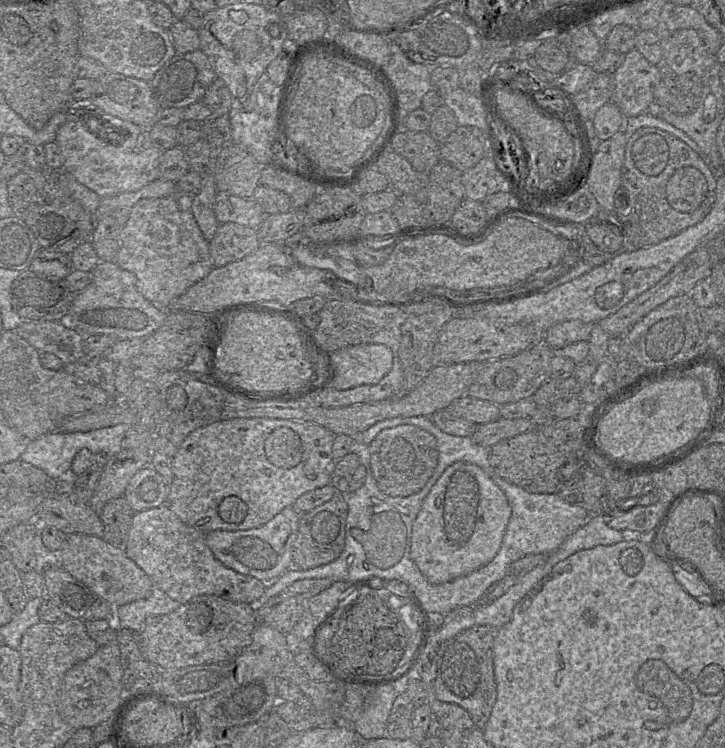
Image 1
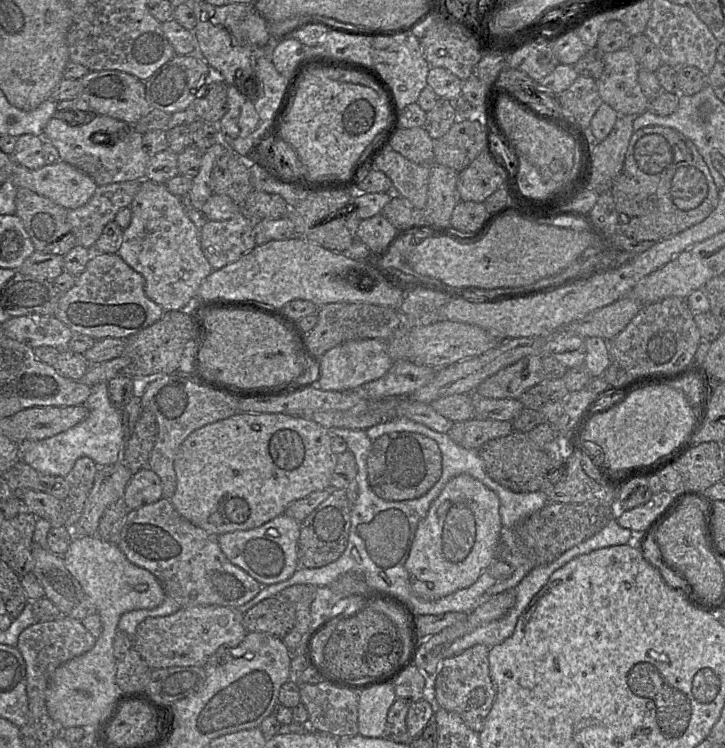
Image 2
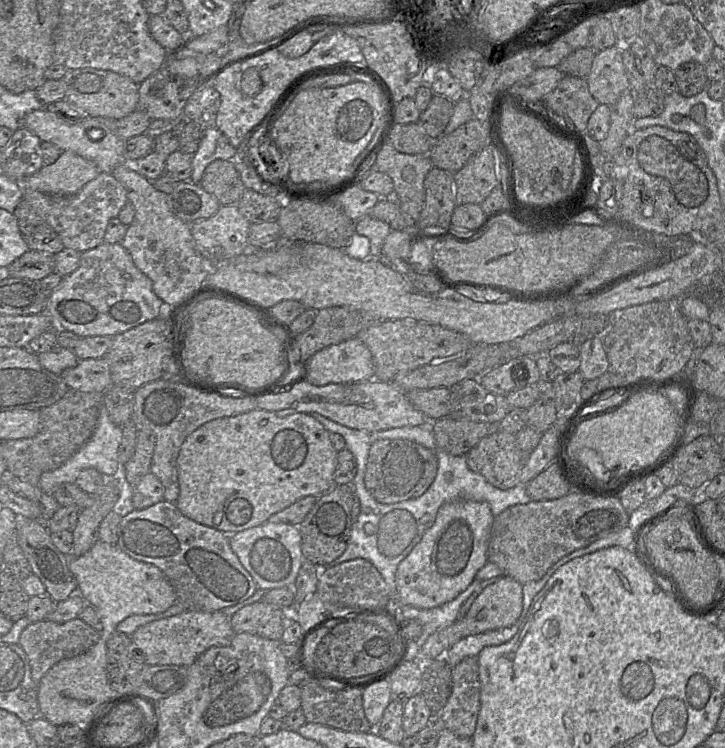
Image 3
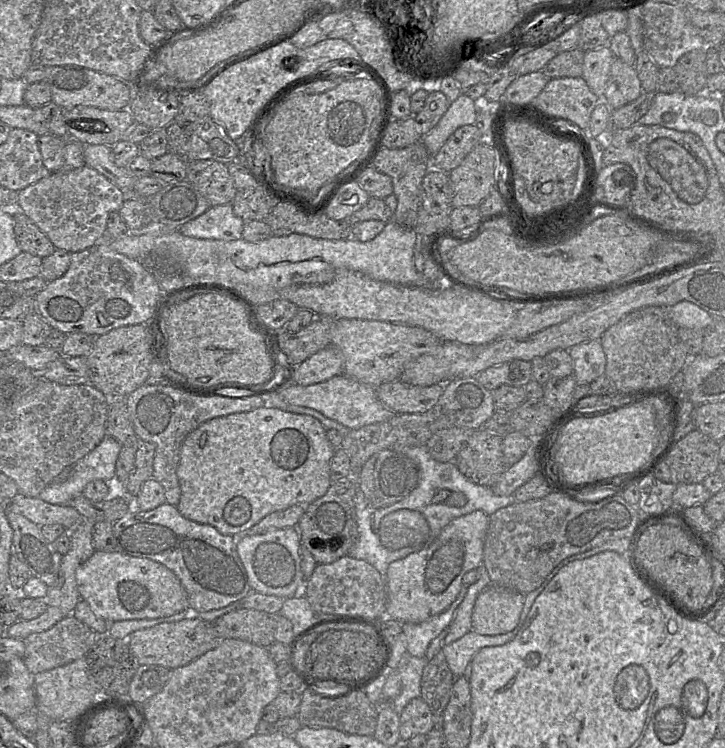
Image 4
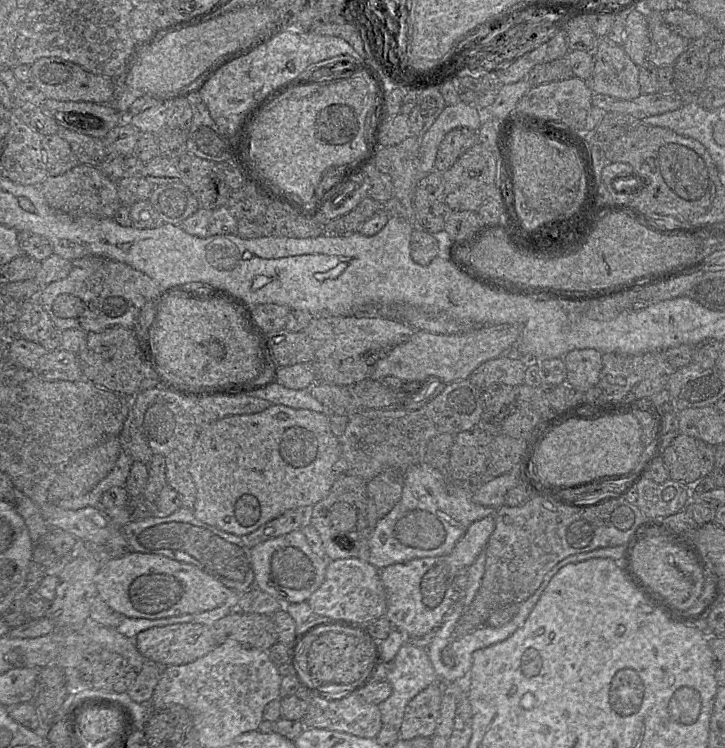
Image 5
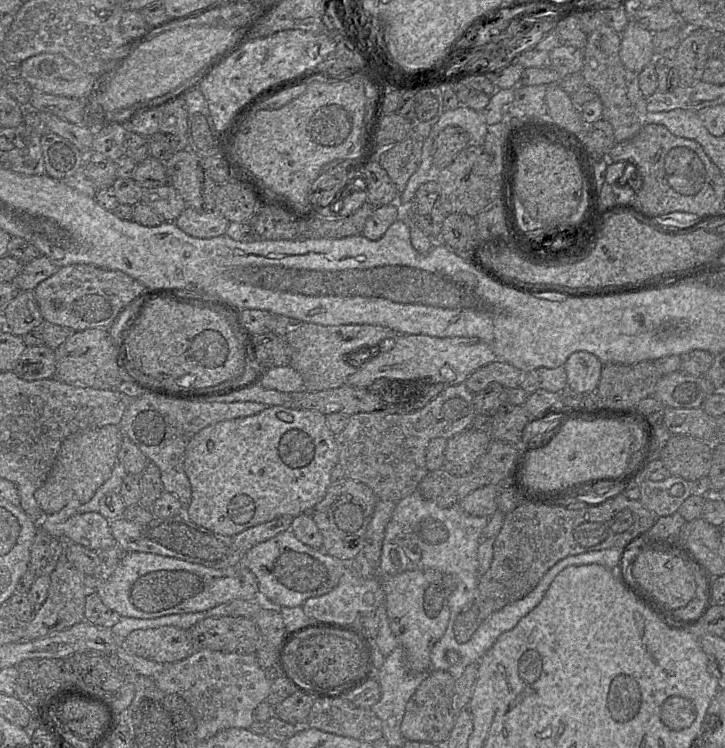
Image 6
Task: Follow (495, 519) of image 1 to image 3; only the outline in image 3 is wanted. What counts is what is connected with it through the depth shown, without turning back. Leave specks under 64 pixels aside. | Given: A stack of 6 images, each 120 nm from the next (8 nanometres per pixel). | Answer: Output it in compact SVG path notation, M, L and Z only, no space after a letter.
M454 500L443 504L433 525L424 532L421 540L398 565L395 574L397 601L402 605L430 609L453 600L466 590L477 572L488 562L487 552L493 520L494 515L487 502Z

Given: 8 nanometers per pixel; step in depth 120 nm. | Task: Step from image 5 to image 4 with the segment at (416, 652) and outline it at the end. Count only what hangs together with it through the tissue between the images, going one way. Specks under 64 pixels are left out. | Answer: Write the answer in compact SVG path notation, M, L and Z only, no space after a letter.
M406 654L399 663L395 672L398 673L401 680L401 692L390 703L399 715L412 699L420 697L421 678L425 664L425 657L417 658L409 654Z

